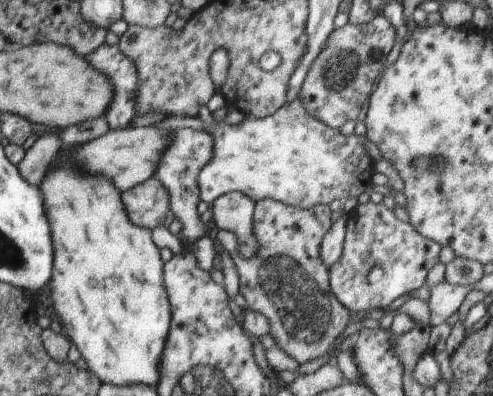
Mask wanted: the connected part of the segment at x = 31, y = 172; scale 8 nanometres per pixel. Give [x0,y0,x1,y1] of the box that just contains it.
[19,131,61,184]

